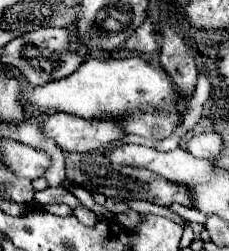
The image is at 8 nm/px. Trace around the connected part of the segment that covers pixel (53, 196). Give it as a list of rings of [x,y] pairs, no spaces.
[[[47,188],[43,192],[35,192],[35,200],[45,206],[45,204],[67,204],[71,208],[79,206],[79,200],[65,188]]]

